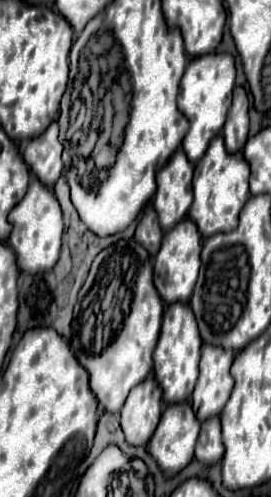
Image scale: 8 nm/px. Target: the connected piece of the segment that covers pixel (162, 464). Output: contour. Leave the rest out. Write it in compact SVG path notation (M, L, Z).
M190 401L178 403L178 405L168 405L162 413L162 419L158 423L158 429L154 431L150 443L148 443L148 453L152 459L158 463L160 471L164 473L166 479L178 475L192 459L194 459L194 445L200 433L200 421L196 419Z

